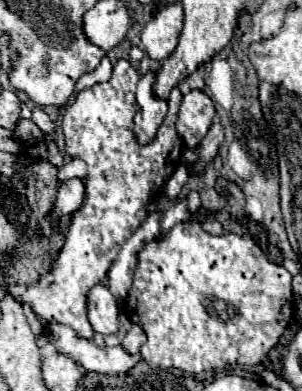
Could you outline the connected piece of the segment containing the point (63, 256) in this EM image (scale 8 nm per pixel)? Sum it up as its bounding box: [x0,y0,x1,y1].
[16,59,184,339]

